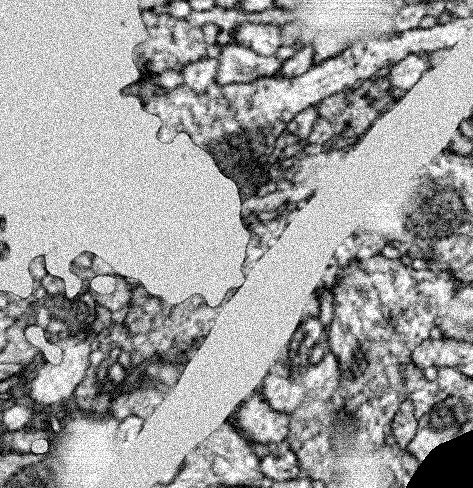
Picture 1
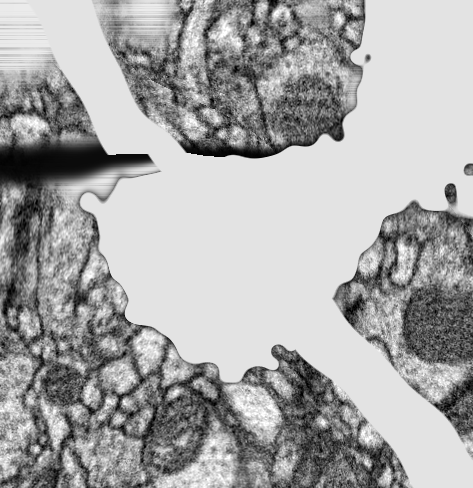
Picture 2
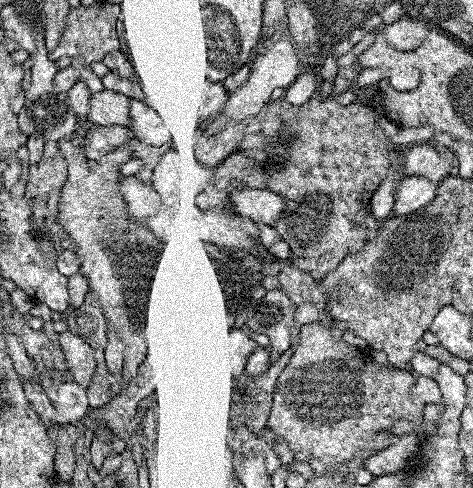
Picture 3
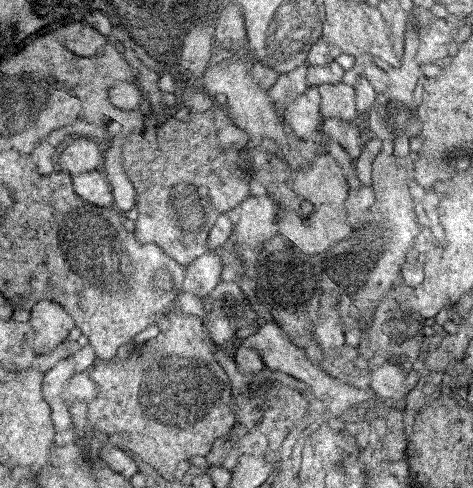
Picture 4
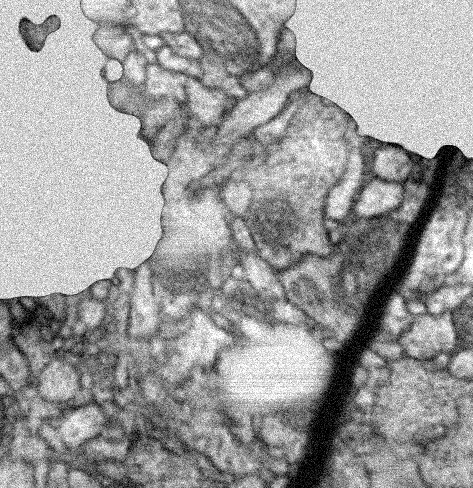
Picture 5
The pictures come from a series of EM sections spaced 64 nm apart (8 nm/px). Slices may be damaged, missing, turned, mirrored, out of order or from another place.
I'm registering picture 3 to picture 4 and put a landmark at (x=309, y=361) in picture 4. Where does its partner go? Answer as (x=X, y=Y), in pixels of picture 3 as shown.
(x=135, y=378)

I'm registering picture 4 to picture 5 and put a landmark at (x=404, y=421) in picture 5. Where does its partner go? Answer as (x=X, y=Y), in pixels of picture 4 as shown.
(x=27, y=440)

